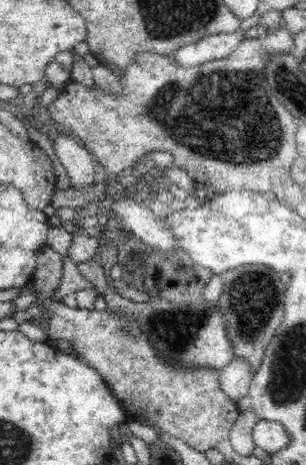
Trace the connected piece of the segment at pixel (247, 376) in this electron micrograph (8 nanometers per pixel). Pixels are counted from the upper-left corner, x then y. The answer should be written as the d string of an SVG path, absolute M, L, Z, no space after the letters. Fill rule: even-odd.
M233 358L219 378L219 389L227 396L227 401L237 402L243 398L251 384L251 369L245 361Z

